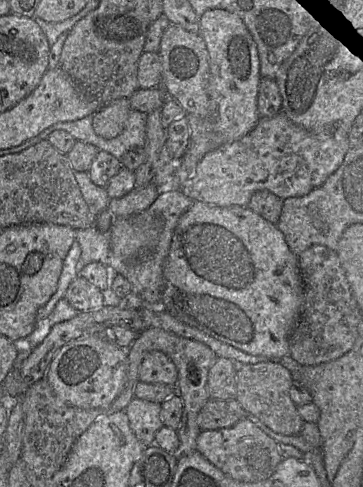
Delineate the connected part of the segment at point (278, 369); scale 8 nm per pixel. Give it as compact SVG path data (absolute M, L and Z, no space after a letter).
M264 361L256 364L243 364L236 372L236 401L246 413L253 414L276 433L296 435L304 420L297 412L297 405L289 396L293 378L287 368L278 362Z

